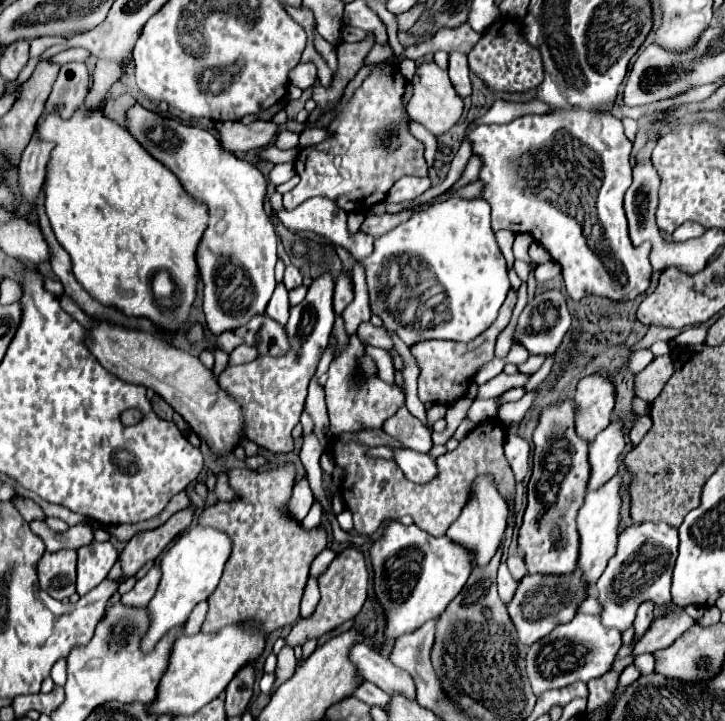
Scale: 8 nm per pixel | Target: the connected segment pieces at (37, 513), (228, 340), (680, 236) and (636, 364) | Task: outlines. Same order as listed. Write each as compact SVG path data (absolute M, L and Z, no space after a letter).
M16 497L16 499L14 499L14 505L16 505L16 509L20 511L20 515L22 515L28 523L30 523L30 521L34 521L34 519L44 519L42 509L40 509L32 499Z
M224 332L222 335L216 337L214 341L214 349L222 349L226 353L232 353L234 349L243 343L242 339L235 335L233 332Z
M687 221L673 232L672 238L676 242L683 242L689 239L700 237L706 231L707 229L700 224L693 221Z
M648 349L632 351L632 355L630 355L628 361L626 361L626 369L628 369L630 373L638 373L638 371L642 371L652 359L654 359L654 355L652 355Z

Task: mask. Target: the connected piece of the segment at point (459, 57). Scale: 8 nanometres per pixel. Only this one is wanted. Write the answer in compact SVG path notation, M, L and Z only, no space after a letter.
M450 53L450 67L448 67L448 75L450 75L450 81L456 89L456 93L464 99L472 93L472 87L470 87L470 79L468 79L468 59L464 53Z

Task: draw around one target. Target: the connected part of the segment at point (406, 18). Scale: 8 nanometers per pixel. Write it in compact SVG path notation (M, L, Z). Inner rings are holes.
M415 5L407 12L397 15L398 31L407 31L410 29L419 20L423 11L423 5Z

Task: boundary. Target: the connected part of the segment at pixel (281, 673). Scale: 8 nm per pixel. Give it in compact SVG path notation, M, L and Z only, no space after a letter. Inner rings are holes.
M286 647L278 653L278 667L276 667L276 685L274 689L284 683L286 679L290 679L296 671L296 657L294 657L294 649Z

